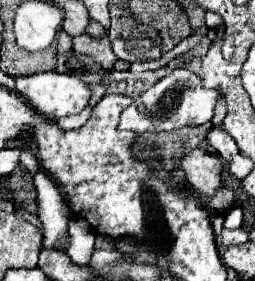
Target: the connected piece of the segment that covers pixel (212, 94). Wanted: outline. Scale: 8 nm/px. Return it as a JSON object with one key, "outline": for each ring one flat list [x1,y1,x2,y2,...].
{"outline":[[173,69,153,87,143,91,127,109,123,109,119,117,119,131,159,133,159,131,175,131,189,125,203,125,211,121,217,99,219,91,203,87,201,79,195,73,191,73,189,69]]}

